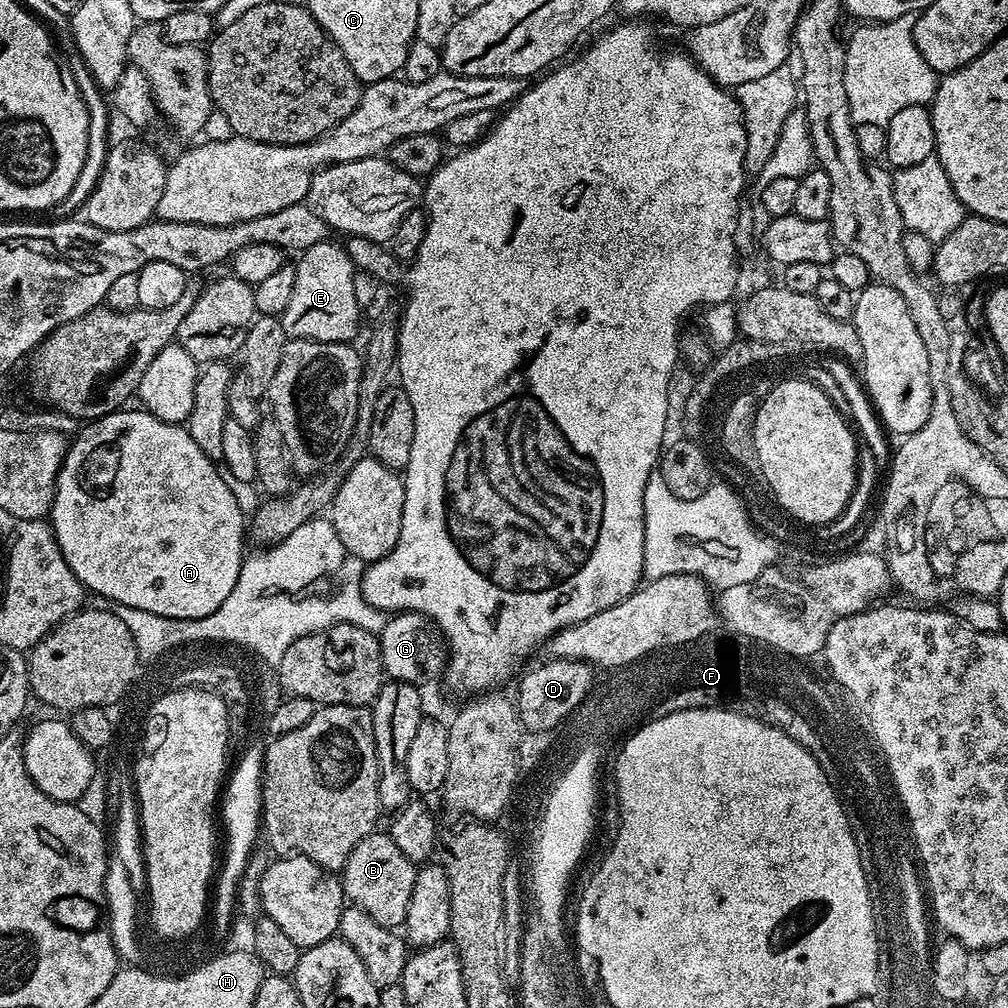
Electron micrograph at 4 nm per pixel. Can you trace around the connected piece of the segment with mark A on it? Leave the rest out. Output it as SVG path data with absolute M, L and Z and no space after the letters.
M117 410L108 416L101 416L98 420L85 423L81 427L84 429L77 434L76 441L73 439L69 443L68 453L64 455L56 479L56 493L50 513L52 535L56 537L57 546L64 555L68 567L89 593L97 592L112 604L130 606L134 610L146 610L150 614L166 618L179 620L206 618L206 614L214 614L214 610L218 610L218 606L222 606L222 602L230 598L230 590L234 590L238 574L245 567L246 514L234 498L231 483L222 475L221 469L210 458L206 458L206 454L202 454L202 449L194 443L194 438L190 438L187 427L160 420L156 416L151 416L146 410L128 411Z

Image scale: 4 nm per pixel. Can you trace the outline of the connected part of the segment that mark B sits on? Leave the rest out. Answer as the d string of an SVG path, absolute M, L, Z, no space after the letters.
M387 831L372 832L366 838L362 838L362 842L358 842L358 846L354 846L354 850L348 856L348 861L344 863L342 883L347 903L366 910L366 914L370 914L370 918L374 918L374 922L393 930L399 929L406 918L406 906L410 906L410 894L414 890L416 869L417 865L412 864L410 858L406 858L406 854L402 854L402 850L398 850L398 846L394 846Z

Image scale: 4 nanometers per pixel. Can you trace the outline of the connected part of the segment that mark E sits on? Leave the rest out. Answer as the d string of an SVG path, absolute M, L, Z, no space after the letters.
M326 239L299 253L295 261L296 277L290 302L282 313L282 330L289 340L317 340L346 344L355 341L360 328L362 310L354 299L354 274L358 270L348 257L347 247L332 244Z

